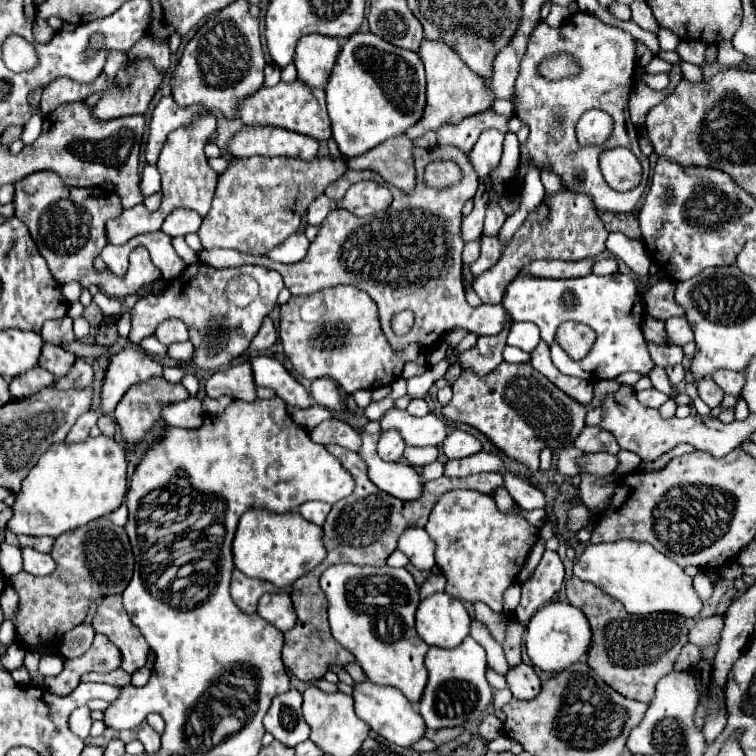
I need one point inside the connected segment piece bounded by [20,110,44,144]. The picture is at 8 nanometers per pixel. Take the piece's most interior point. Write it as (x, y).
(30, 132)

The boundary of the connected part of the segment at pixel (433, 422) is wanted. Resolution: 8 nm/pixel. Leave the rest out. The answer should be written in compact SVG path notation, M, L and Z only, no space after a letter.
M390 408L380 420L380 426L382 426L382 432L398 430L404 442L408 446L415 447L438 446L448 434L446 422L434 416L432 412L422 418L414 418L406 410Z

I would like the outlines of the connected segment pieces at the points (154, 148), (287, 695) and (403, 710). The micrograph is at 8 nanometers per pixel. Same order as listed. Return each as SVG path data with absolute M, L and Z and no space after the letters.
M164 96L154 108L150 122L150 136L146 146L146 164L156 164L166 136L176 128L188 128L196 116L208 116L210 112L202 104L180 108L172 96Z
M288 690L272 700L268 714L264 716L264 728L282 744L294 748L310 736L310 728L302 718L302 694Z
M372 682L356 684L354 686L354 710L358 718L362 718L378 736L402 748L410 748L426 732L426 724L422 716L418 714L418 710L414 710L414 706L404 698L400 690L390 688L390 686L378 686Z

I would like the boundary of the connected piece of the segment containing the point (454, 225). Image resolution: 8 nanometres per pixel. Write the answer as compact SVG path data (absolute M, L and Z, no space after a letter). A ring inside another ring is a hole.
M452 146L434 150L414 148L414 160L418 170L418 186L414 194L402 194L388 186L394 200L388 210L370 216L356 218L348 210L330 212L322 222L316 240L310 244L304 260L296 264L272 262L266 256L238 254L236 250L213 248L202 250L200 260L212 264L214 268L236 268L244 264L258 264L280 272L284 286L292 296L308 296L338 284L352 284L368 292L378 306L380 326L386 334L388 344L400 352L408 344L418 344L422 348L432 348L446 332L454 328L464 328L484 334L500 334L506 326L506 312L502 306L478 306L472 308L464 298L462 284L462 248L464 240L460 234L462 206L474 198L478 190L479 177L466 160L466 154L454 152ZM434 160L452 160L460 166L462 178L452 190L432 188L424 182L426 164ZM400 310L412 310L416 316L414 328L406 336L396 336L390 328L390 318Z

